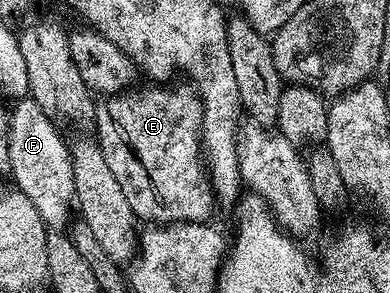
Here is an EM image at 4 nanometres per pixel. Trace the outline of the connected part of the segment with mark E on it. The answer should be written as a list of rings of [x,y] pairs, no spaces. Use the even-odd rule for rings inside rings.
[[[191,83],[175,84],[152,86],[156,88],[148,88],[145,92],[128,90],[123,94],[108,94],[94,108],[94,136],[106,158],[106,166],[110,166],[110,174],[114,174],[118,186],[122,186],[122,194],[126,194],[132,213],[141,221],[148,220],[144,222],[156,226],[179,224],[186,220],[203,224],[213,219],[212,207],[218,204],[202,159],[204,104]]]

